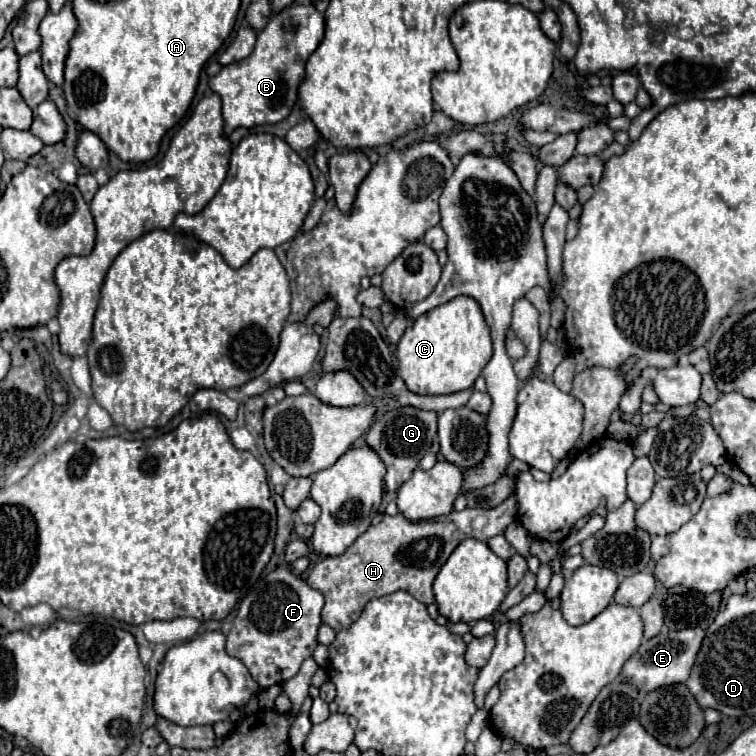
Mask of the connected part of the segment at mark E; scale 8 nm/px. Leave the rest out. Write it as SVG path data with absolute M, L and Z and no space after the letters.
M700 626L668 632L666 636L660 634L660 636L654 636L650 640L642 640L638 652L624 664L622 676L630 678L632 684L640 692L650 692L650 690L656 690L660 686L686 682L690 676L692 664L696 660L696 652L700 650L702 640L704 640L704 630Z

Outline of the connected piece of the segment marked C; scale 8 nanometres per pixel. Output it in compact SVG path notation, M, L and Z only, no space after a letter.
M458 296L422 314L398 342L400 376L416 394L454 394L472 388L488 360L492 358L490 328L484 322L478 302Z

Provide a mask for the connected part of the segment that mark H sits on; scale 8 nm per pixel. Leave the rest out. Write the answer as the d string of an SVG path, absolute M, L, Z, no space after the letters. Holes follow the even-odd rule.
M516 494L508 496L500 506L490 508L486 512L478 512L478 508L464 508L462 512L452 510L448 516L410 522L402 514L388 516L384 514L376 526L370 526L344 554L340 556L324 556L316 562L308 576L308 584L320 590L326 598L322 608L322 622L332 626L334 630L348 628L362 612L368 600L392 594L396 590L404 590L412 594L422 604L434 602L434 578L440 568L446 564L448 556L454 548L466 538L478 538L488 542L490 538L502 534L508 524L516 522L518 500ZM476 516L484 516L488 520L482 532L474 532L470 522Z

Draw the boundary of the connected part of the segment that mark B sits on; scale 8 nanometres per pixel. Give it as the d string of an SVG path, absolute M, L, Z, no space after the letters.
M296 2L288 8L284 8L280 14L274 14L270 18L270 22L266 24L266 28L258 34L258 40L256 40L252 54L240 62L232 62L232 64L224 66L220 70L220 74L216 74L210 80L210 88L216 94L220 94L220 98L222 98L224 132L230 136L234 132L234 128L240 128L240 126L252 128L258 124L274 124L274 122L284 120L298 100L298 84L304 76L306 60L318 48L322 38L324 38L324 14L318 12L314 4Z

